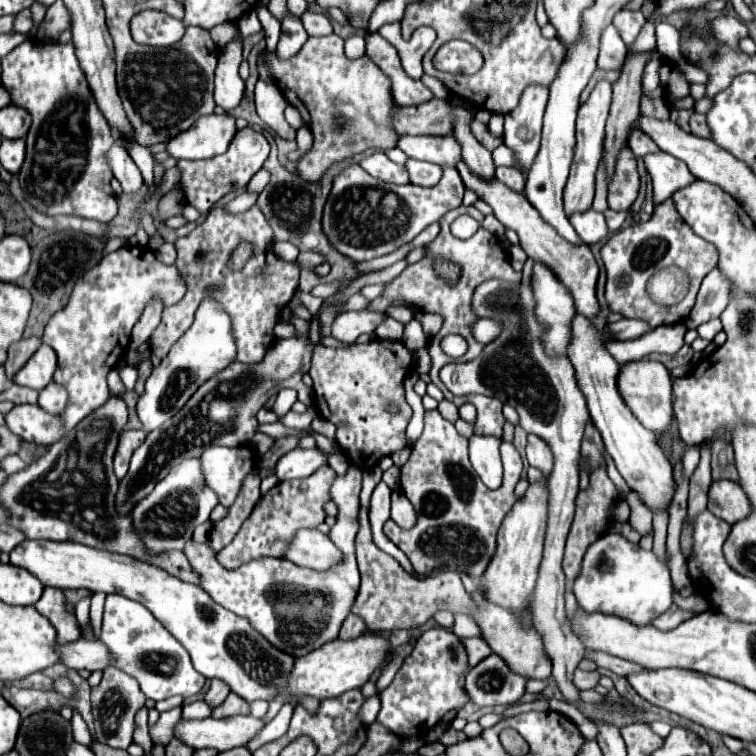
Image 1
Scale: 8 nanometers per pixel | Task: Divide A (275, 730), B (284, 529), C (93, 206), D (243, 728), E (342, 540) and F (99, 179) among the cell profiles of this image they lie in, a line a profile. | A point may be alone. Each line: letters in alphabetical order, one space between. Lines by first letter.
A
B
C F
D
E

